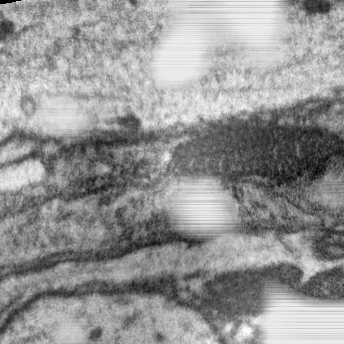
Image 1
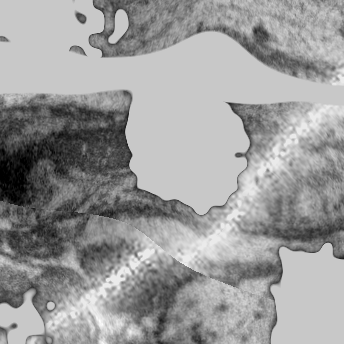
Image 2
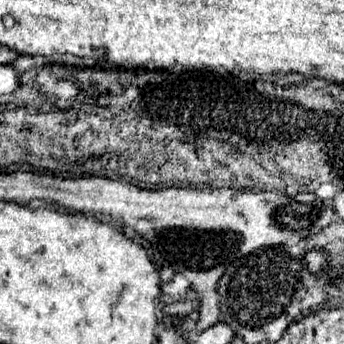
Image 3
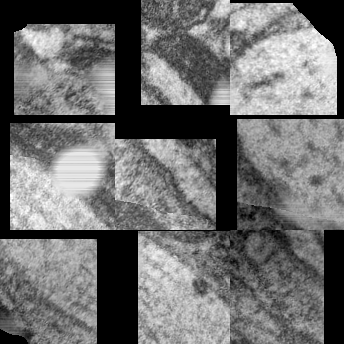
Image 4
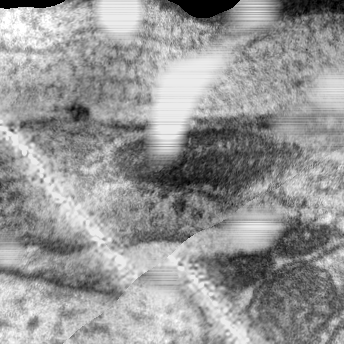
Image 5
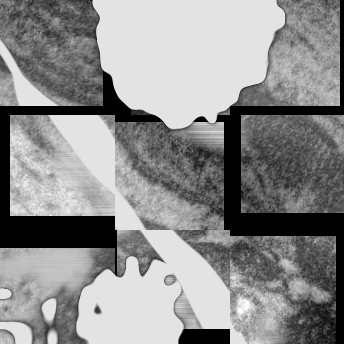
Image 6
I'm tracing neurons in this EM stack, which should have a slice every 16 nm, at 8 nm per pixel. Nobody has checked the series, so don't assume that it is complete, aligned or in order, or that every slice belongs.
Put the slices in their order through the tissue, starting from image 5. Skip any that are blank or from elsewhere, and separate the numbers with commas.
5, 4, 2, 1, 3, 6

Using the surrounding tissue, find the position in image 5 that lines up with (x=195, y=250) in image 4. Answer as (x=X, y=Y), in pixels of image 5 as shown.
(x=113, y=142)

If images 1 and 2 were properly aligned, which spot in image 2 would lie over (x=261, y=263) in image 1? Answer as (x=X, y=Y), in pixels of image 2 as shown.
(x=114, y=238)

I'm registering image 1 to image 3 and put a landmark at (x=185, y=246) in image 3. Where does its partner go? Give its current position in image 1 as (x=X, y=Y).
(x=243, y=292)

